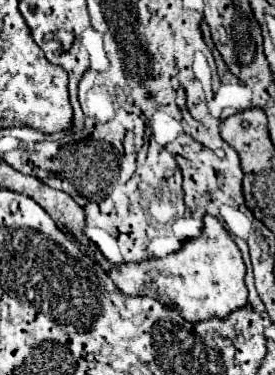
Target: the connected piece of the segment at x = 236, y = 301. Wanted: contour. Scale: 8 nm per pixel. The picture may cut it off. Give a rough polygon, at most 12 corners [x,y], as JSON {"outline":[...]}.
{"outline":[[217,217],[163,259],[111,267],[121,293],[189,323],[247,305],[241,251]]}

